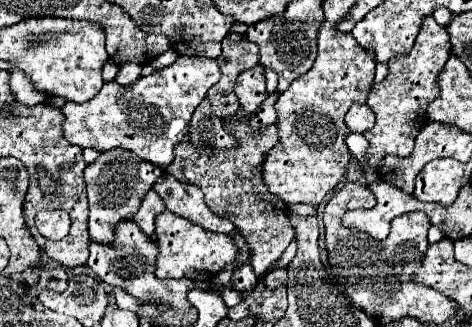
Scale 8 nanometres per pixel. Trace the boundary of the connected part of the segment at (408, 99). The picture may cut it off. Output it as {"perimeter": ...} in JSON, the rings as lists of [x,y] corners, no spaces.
{"perimeter":[[[426,16],[422,20],[420,34],[414,42],[412,52],[408,56],[396,56],[388,66],[388,76],[380,84],[374,84],[370,88],[366,104],[376,114],[376,124],[364,136],[370,142],[368,166],[372,170],[380,166],[380,160],[384,160],[386,154],[410,156],[416,134],[428,122],[426,108],[440,94],[438,74],[444,68],[450,54],[452,54],[452,46],[448,32],[444,30],[444,26],[436,24],[432,16]]]}

